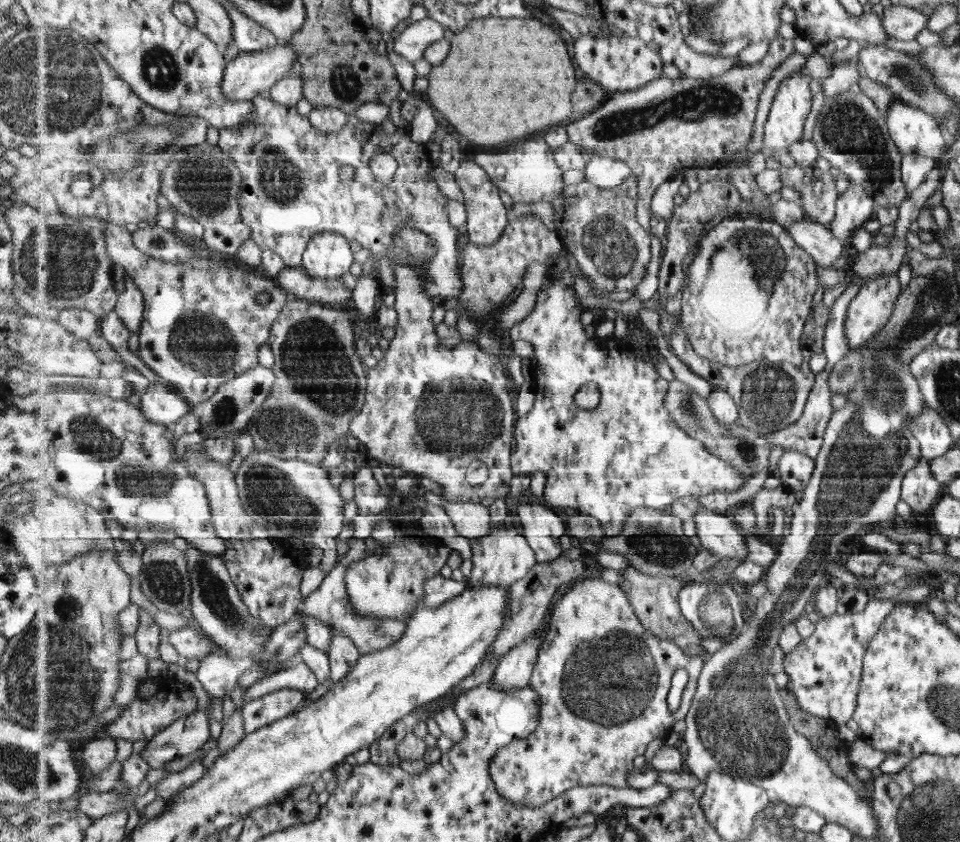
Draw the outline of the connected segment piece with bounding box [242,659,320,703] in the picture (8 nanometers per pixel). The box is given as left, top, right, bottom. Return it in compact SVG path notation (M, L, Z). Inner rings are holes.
M299 659L298 662L290 665L284 672L267 676L266 680L263 679L249 688L249 690L244 690L242 699L244 699L245 703L249 703L262 698L262 696L284 689L303 692L304 698L307 699L311 694L314 694L319 684L315 672L309 668L305 661Z

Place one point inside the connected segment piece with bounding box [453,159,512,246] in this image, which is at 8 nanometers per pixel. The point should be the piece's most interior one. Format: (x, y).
(487, 218)

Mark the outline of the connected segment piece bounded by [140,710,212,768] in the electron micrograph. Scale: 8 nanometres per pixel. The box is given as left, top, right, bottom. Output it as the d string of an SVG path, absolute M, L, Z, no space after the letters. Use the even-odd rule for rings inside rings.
M197 710L159 732L140 752L140 756L151 768L163 768L167 763L202 750L211 740L209 718L205 712Z

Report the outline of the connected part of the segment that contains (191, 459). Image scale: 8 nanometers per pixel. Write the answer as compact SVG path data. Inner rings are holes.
M199 442L185 447L183 454L183 464L189 468L193 478L199 482L204 482L207 486L207 497L209 497L210 507L212 508L213 522L216 527L217 535L225 540L253 540L268 538L269 532L263 524L257 522L253 516L247 513L241 495L239 495L239 486L236 482L236 474L223 464L219 464L215 458L209 458L205 452L204 442Z

